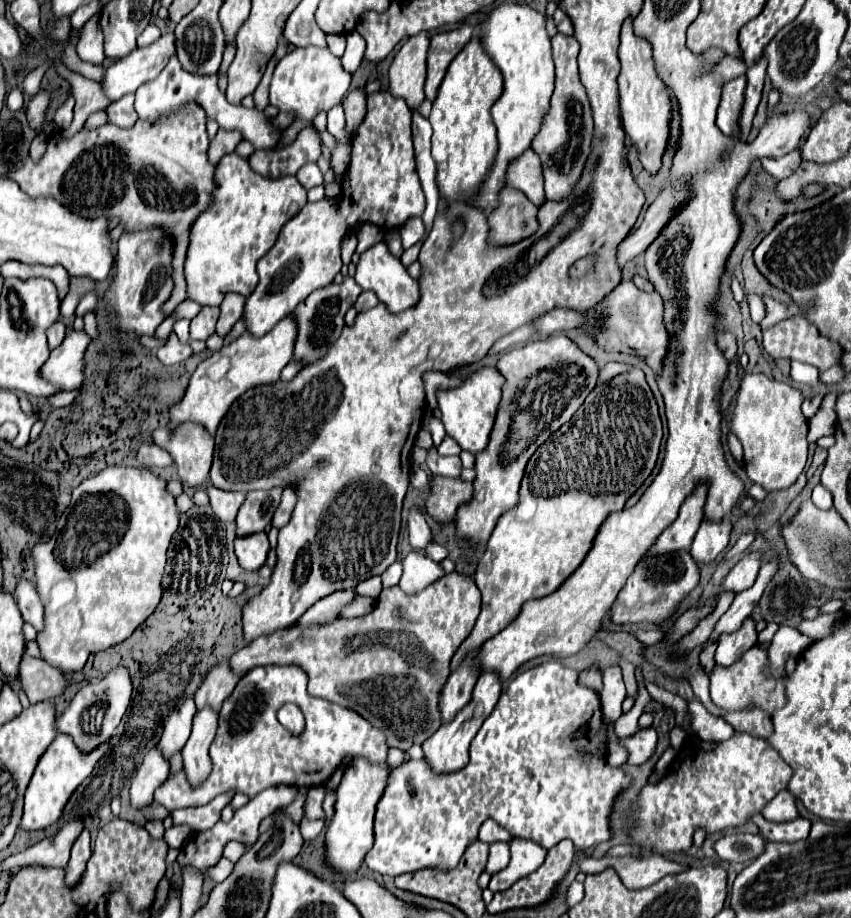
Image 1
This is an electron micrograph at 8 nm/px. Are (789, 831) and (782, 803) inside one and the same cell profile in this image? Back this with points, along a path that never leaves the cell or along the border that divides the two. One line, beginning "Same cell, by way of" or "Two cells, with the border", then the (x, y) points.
Two cells, with the border (761, 813), (762, 817), (764, 817), (766, 821), (772, 823), (783, 823), (786, 821), (793, 821), (794, 819), (797, 819), (799, 817)

